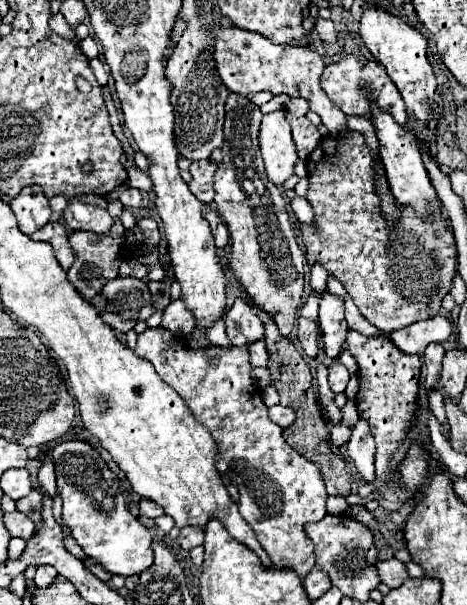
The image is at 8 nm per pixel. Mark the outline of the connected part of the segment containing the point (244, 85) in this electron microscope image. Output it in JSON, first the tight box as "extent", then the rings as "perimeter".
{"extent":[215,28,351,138],"perimeter":[[[223,28],[219,38],[215,40],[215,64],[223,84],[241,96],[249,96],[253,92],[267,90],[271,94],[289,94],[301,96],[309,102],[309,108],[323,118],[331,136],[349,138],[351,128],[347,126],[347,114],[339,110],[327,94],[319,86],[319,78],[323,74],[323,58],[305,46],[277,46],[267,40],[263,34],[239,28]]]}

